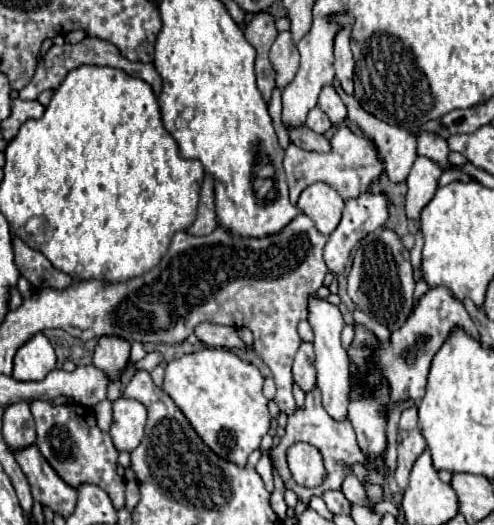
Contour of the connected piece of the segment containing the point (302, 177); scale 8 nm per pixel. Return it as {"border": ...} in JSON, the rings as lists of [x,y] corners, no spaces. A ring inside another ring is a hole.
{"border":[[[340,125],[336,129],[336,133],[330,139],[330,151],[324,153],[314,153],[314,151],[306,151],[296,147],[294,143],[290,143],[290,147],[286,149],[284,155],[284,171],[286,171],[286,179],[290,185],[290,201],[296,205],[300,193],[318,181],[324,181],[328,185],[332,185],[340,197],[344,197],[344,201],[354,199],[366,191],[370,191],[372,183],[382,175],[384,171],[384,159],[380,157],[374,141],[370,137],[356,135],[348,125]]]}

